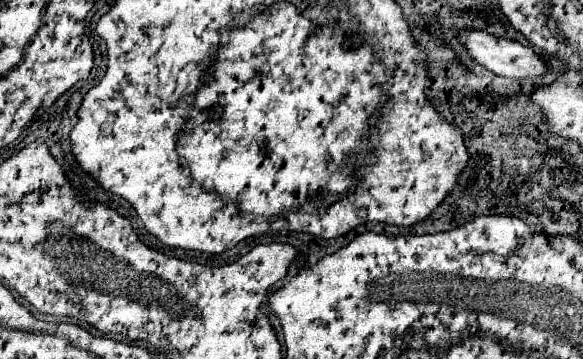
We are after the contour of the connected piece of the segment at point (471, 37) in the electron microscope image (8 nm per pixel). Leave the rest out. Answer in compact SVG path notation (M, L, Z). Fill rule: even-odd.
M463 31L461 41L471 57L501 77L533 79L545 75L547 63L531 49L511 39L499 39L485 31Z

